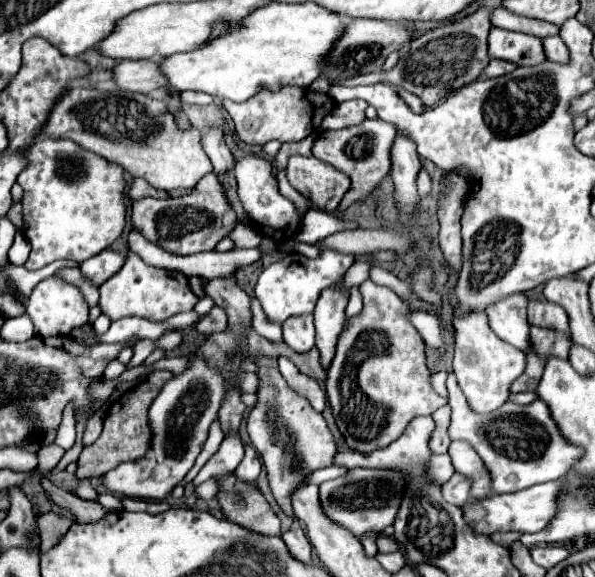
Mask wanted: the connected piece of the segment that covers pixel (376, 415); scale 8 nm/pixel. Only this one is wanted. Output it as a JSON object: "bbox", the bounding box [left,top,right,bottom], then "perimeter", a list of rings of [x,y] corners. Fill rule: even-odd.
{"bbox":[325,279,447,455],"perimeter":[[[371,279],[363,281],[359,291],[363,295],[363,311],[347,321],[337,341],[335,357],[327,369],[325,389],[335,423],[347,445],[367,455],[391,445],[415,417],[431,415],[447,399],[439,397],[427,383],[425,345],[405,317],[409,307],[393,289],[375,285]],[[359,391],[369,401],[359,401]]]}

